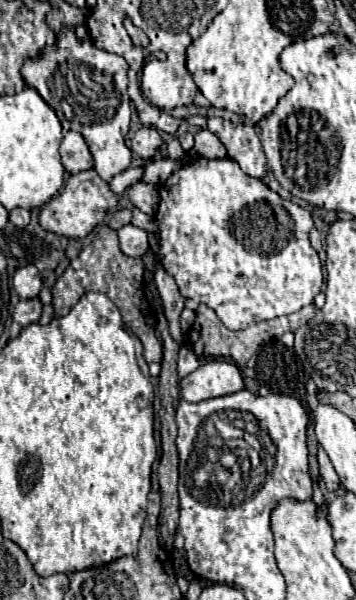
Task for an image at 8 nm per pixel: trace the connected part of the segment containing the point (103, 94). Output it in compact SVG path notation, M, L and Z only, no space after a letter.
M71 26L61 28L55 44L45 46L37 58L29 58L21 68L21 76L25 84L35 88L41 94L41 98L55 110L63 130L79 132L85 138L93 154L93 160L95 160L95 172L105 182L109 182L115 174L127 170L131 162L131 150L125 146L125 136L129 132L129 122L131 122L131 100L127 94L127 70L129 70L129 64L125 62L123 56L99 50L91 40L79 38Z

